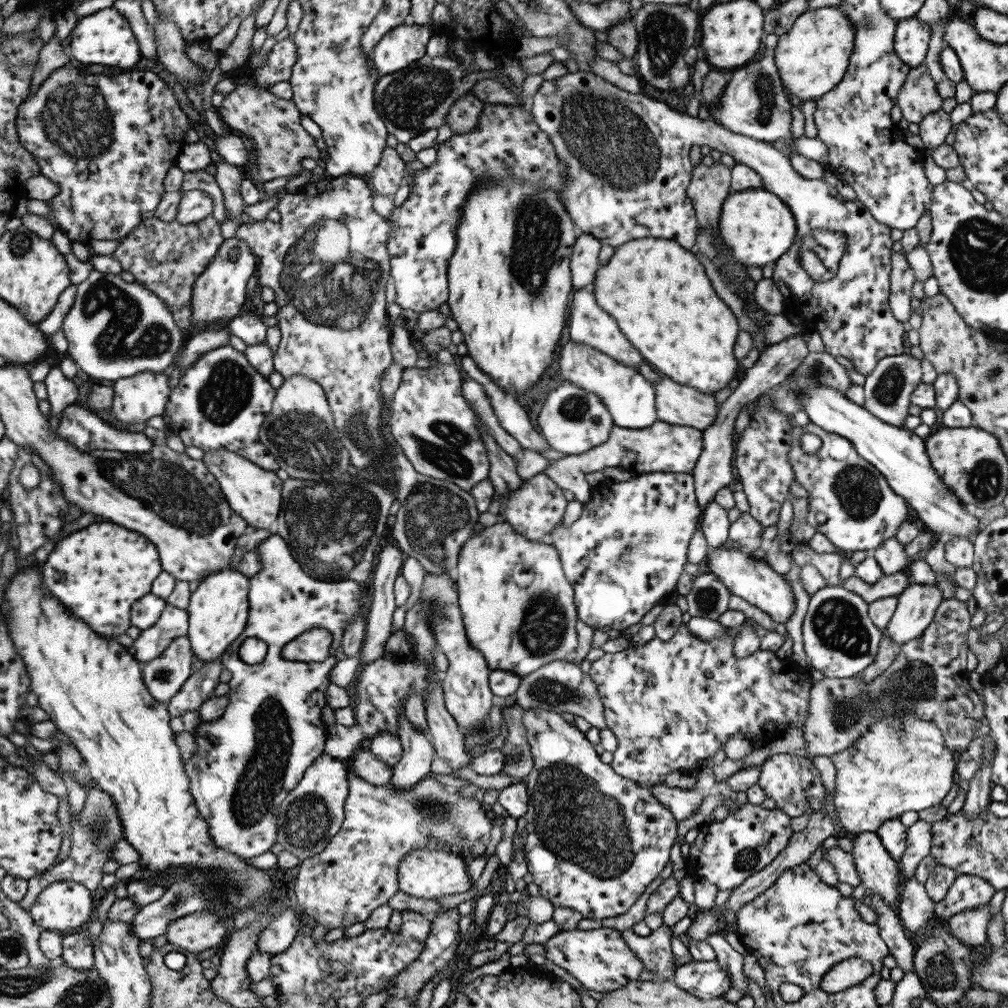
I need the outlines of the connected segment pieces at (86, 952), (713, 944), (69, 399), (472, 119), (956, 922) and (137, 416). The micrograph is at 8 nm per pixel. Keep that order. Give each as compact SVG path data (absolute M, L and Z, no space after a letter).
M81 929L64 937L63 962L77 972L87 972L93 966L92 944L87 936L86 930Z
M711 931L705 939L706 943L714 950L715 962L719 968L729 976L729 986L749 996L745 975L742 972L742 956L725 941L724 932Z
M52 367L44 380L47 400L51 405L49 416L61 417L62 412L79 398L79 386L67 378L60 367Z
M472 88L459 100L456 100L444 119L451 130L451 137L471 132L477 126L477 119L484 104L485 102L474 96Z
M982 904L977 908L970 908L955 914L944 920L946 928L963 945L979 947L987 939L990 913L988 904Z
M141 372L133 377L113 381L111 388L113 398L106 412L119 422L119 426L143 424L151 416L163 415L171 391L166 372Z

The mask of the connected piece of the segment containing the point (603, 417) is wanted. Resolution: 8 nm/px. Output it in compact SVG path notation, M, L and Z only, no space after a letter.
M561 380L557 387L547 393L535 422L549 448L566 455L585 453L603 444L614 425L609 411L596 394L565 380Z

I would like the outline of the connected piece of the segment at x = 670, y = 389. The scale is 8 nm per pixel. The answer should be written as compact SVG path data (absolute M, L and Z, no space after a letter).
M661 374L653 386L656 420L665 427L678 430L687 426L702 431L716 420L720 405L713 394L677 384Z

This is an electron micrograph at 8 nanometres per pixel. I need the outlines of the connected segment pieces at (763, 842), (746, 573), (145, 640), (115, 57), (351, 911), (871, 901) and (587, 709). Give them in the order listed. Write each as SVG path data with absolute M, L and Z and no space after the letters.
M748 802L727 813L721 821L701 825L691 844L688 844L689 868L696 879L705 879L718 890L733 890L745 878L761 870L786 845L792 830L790 819L781 809L765 809Z
M721 544L707 554L708 572L712 572L719 578L721 584L730 590L731 595L738 596L756 606L758 610L765 612L771 621L785 624L795 610L791 587L767 563L761 559L756 560L750 555L750 551L743 548L725 548L724 544Z
M166 605L153 626L141 630L132 643L134 658L140 663L159 656L165 647L179 636L186 636L188 629L185 609Z
M112 7L97 10L89 16L81 17L76 27L70 32L70 50L73 58L80 66L97 69L99 66L121 66L129 69L139 60L139 44L135 44L136 36L129 30L127 18Z
M346 767L346 769L348 770L348 795L344 800L344 819L342 820L341 826L329 839L328 844L325 845L325 848L321 852L318 852L309 858L304 858L301 863L299 863L299 869L297 870L297 876L295 877L295 884L293 885L293 896L295 896L295 899L292 904L299 910L299 913L304 920L308 920L313 924L323 924L323 926L327 926L328 929L339 928L339 926L343 926L343 928L346 929L351 926L351 924L355 924L355 922L363 922L367 916L371 914L372 910L386 904L388 899L398 891L396 872L401 857L410 850L425 846L425 843L429 838L439 838L439 847L447 850L452 850L452 847L455 846L453 852L459 853L465 857L467 856L468 858L470 858L468 854L471 846L475 844L475 840L481 840L481 844L484 844L484 846L489 844L489 830L491 830L491 823L493 822L492 814L483 811L473 796L460 796L460 794L456 792L456 788L449 786L445 787L435 781L435 779L429 778L427 775L417 784L410 786L409 790L394 790L390 784L387 784L386 786L369 784L368 782L365 782L363 778L355 775L348 767Z
M870 895L866 903L877 914L877 920L874 923L877 925L879 936L886 944L888 952L895 959L896 967L903 973L911 971L913 945L905 937L902 923L896 915L896 911L891 910L879 895Z
M552 660L521 677L514 696L515 703L521 709L541 709L557 714L569 712L584 718L593 728L601 730L606 727L604 708L597 692L597 685L588 673L581 672L579 665L571 663L570 660Z

